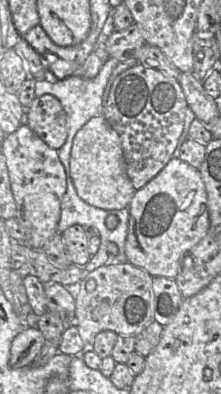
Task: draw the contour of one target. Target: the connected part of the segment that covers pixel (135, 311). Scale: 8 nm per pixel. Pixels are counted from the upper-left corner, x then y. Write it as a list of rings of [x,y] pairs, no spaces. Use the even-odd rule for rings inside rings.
[[[107,263],[86,273],[74,287],[75,325],[87,347],[98,333],[113,331],[118,335],[135,336],[154,320],[153,277],[144,269],[125,263]]]

